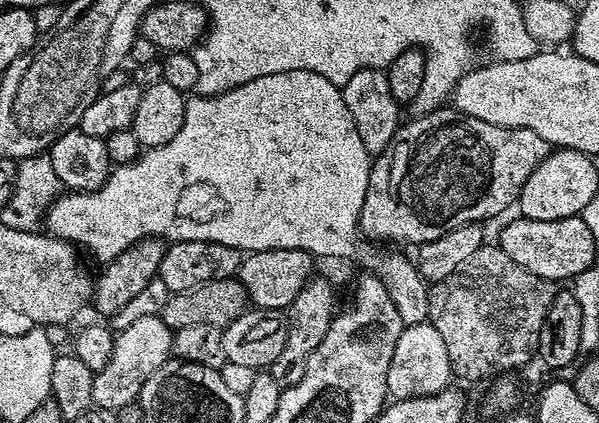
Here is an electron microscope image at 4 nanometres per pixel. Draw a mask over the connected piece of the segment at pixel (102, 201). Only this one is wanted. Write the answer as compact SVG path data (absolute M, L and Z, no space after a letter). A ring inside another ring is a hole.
M290 70L282 74L266 74L262 78L254 78L242 86L232 88L217 96L197 95L196 100L189 99L184 106L182 130L170 138L168 144L157 148L149 148L134 162L113 167L108 180L93 192L74 192L61 194L53 201L46 215L46 228L51 235L69 244L79 246L85 253L89 252L99 262L107 262L118 258L122 250L134 246L140 240L159 238L165 242L178 240L201 240L202 242L218 242L222 246L239 248L241 253L261 252L262 250L306 250L314 258L333 256L336 260L353 260L364 267L365 273L378 277L386 286L394 306L398 310L398 318L405 322L424 322L428 319L428 289L430 284L420 276L417 265L402 256L401 251L375 252L373 245L362 235L360 230L360 211L366 198L366 190L372 173L372 160L366 146L362 146L362 138L358 138L358 130L350 118L350 110L346 110L343 91L332 84L322 74L314 74L310 70Z

